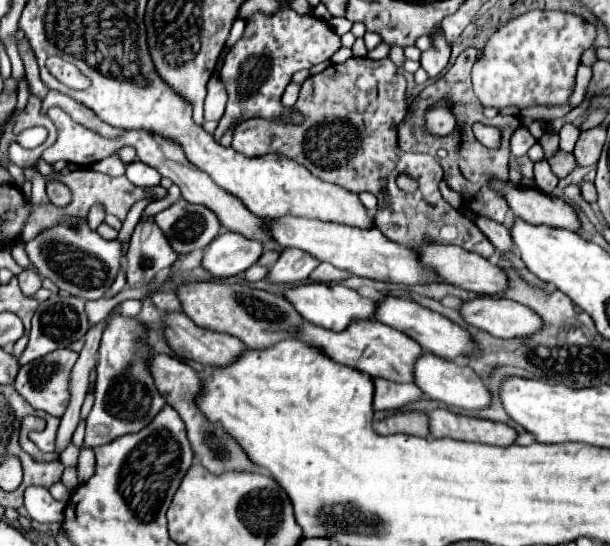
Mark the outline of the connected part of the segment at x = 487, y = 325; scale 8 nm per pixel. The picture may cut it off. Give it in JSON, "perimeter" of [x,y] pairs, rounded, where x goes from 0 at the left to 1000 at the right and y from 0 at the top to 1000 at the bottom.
{"perimeter":[[[780,544],[761,551],[754,577],[767,595],[777,595],[810,617],[852,617],[872,614],[892,599],[889,584],[839,548],[820,544]]]}

